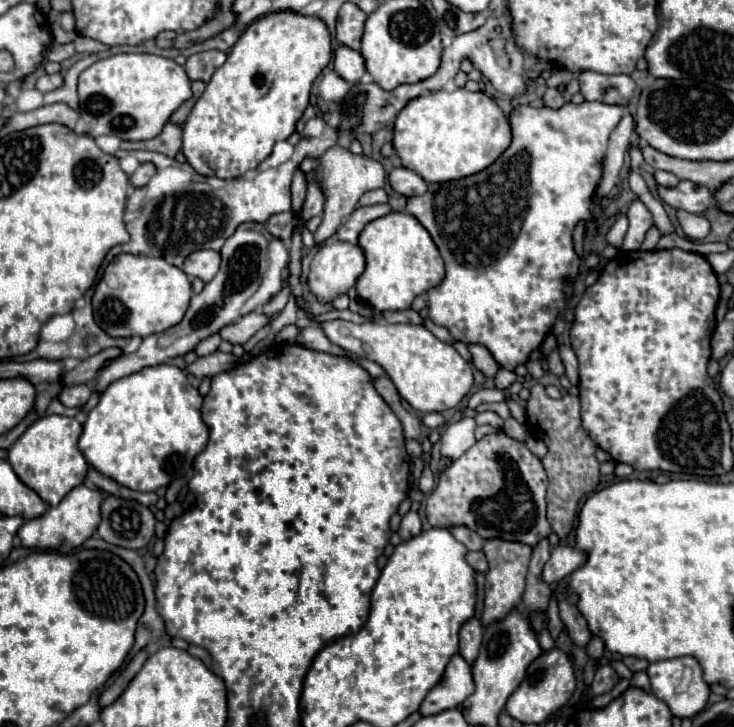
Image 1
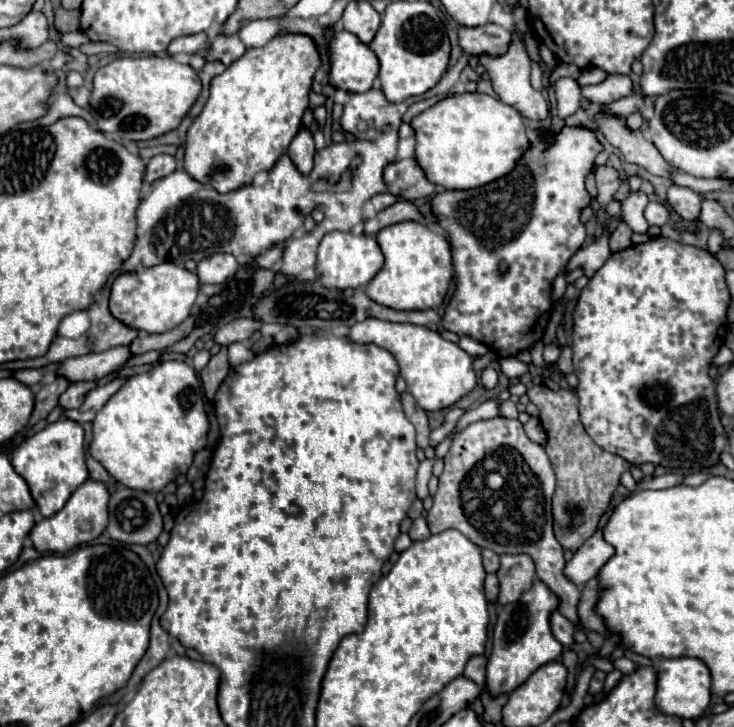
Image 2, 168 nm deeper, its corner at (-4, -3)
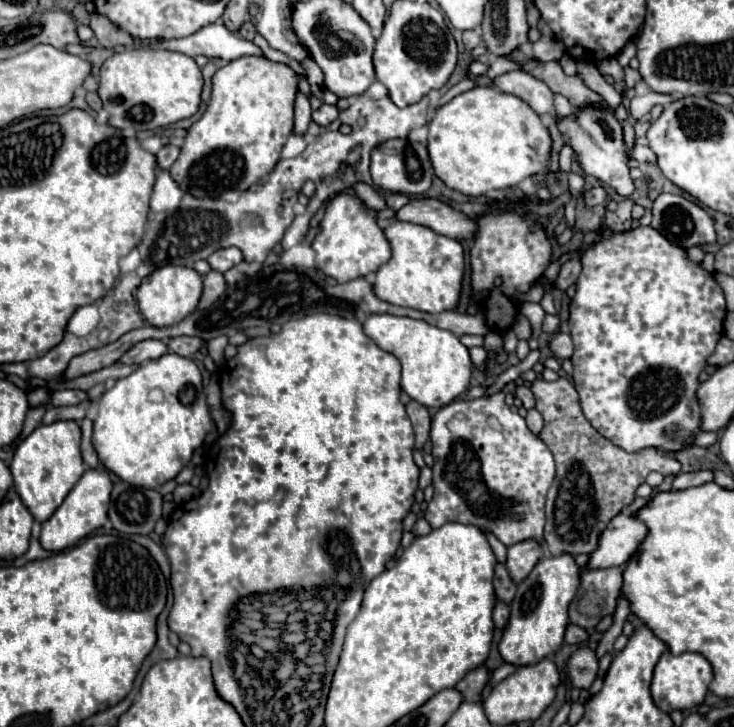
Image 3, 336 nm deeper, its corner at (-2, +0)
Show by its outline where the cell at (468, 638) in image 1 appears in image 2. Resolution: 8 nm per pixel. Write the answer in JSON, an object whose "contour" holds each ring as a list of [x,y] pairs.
{"contour":[[[480,654],[480,656],[472,656],[464,668],[464,676],[474,680],[478,686],[484,686],[484,680],[486,680],[486,656]]]}

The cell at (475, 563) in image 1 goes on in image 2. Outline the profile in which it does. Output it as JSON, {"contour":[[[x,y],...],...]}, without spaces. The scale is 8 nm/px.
{"contour":[[[486,574],[484,590],[486,590],[486,598],[496,602],[496,596],[498,596],[498,578],[496,578],[496,574]]]}

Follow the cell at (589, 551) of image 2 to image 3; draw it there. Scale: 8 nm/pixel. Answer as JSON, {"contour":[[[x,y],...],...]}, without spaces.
{"contour":[[[626,513],[616,515],[604,529],[598,549],[590,555],[588,567],[614,567],[626,565],[638,551],[638,543],[646,539],[646,523]]]}

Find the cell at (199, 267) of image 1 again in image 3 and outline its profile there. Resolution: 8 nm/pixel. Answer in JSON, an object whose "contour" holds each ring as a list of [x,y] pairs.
{"contour":[[[226,247],[226,249],[218,249],[208,257],[208,263],[212,269],[226,273],[228,269],[232,269],[234,265],[238,265],[240,261],[244,261],[242,251],[238,251],[238,247]]]}

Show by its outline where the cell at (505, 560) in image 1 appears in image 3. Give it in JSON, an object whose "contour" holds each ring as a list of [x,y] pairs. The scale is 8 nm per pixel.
{"contour":[[[526,539],[522,543],[516,543],[514,547],[508,547],[506,567],[510,571],[512,581],[520,583],[522,579],[526,579],[528,573],[534,569],[534,565],[542,559],[542,555],[544,547],[534,539]]]}

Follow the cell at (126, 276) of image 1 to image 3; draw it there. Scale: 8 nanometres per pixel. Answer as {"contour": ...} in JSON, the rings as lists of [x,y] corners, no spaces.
{"contour":[[[164,265],[156,269],[136,289],[138,307],[146,317],[146,321],[154,327],[170,327],[186,319],[186,315],[190,315],[198,307],[200,295],[202,295],[202,275],[190,267],[178,267],[178,265]]]}

